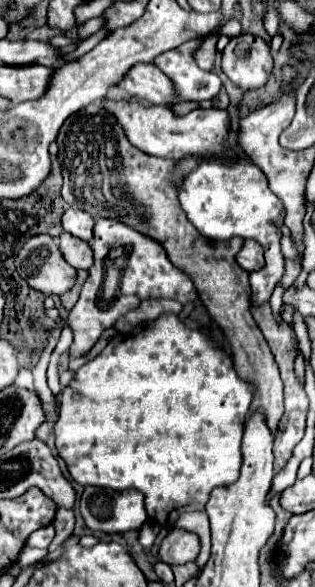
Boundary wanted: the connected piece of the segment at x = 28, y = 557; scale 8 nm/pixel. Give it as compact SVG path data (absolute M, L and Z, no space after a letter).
M24 547L22 551L20 551L20 557L18 557L18 563L22 565L22 567L28 567L28 565L32 565L32 563L36 563L40 557L42 557L44 553L40 551L40 549L30 549L30 547Z

